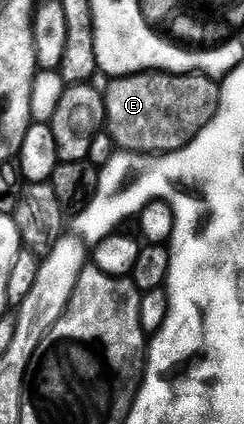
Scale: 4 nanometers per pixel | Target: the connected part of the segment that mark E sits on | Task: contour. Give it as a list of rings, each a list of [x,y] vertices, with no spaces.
[[[136,72],[134,76],[118,76],[108,81],[109,89],[104,89],[105,98],[105,122],[107,131],[114,145],[118,149],[126,152],[144,152],[146,154],[160,154],[162,152],[174,152],[180,148],[185,148],[199,134],[199,130],[203,130],[203,126],[207,126],[207,122],[211,122],[211,118],[215,118],[217,107],[221,101],[221,86],[214,77],[202,76],[200,74],[186,74],[183,72]]]

